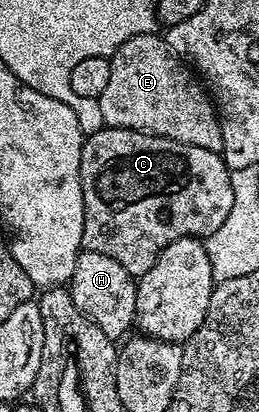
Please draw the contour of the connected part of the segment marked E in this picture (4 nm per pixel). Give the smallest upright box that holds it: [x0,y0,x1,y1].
[96,34,222,152]

